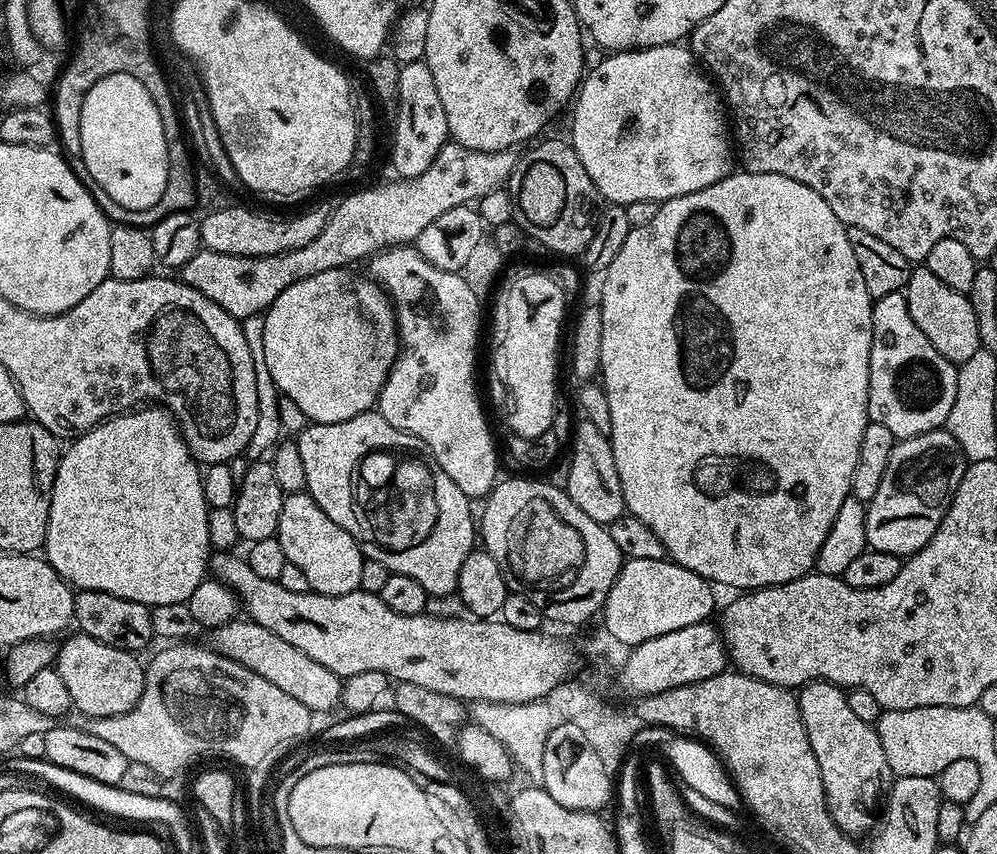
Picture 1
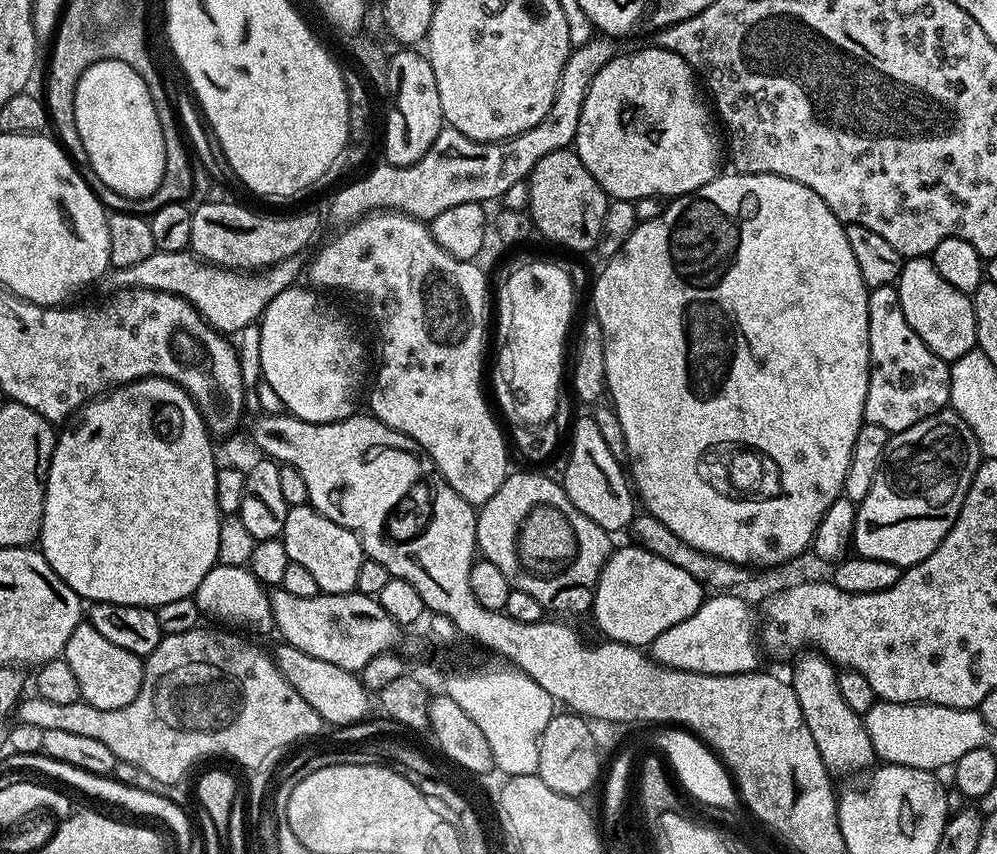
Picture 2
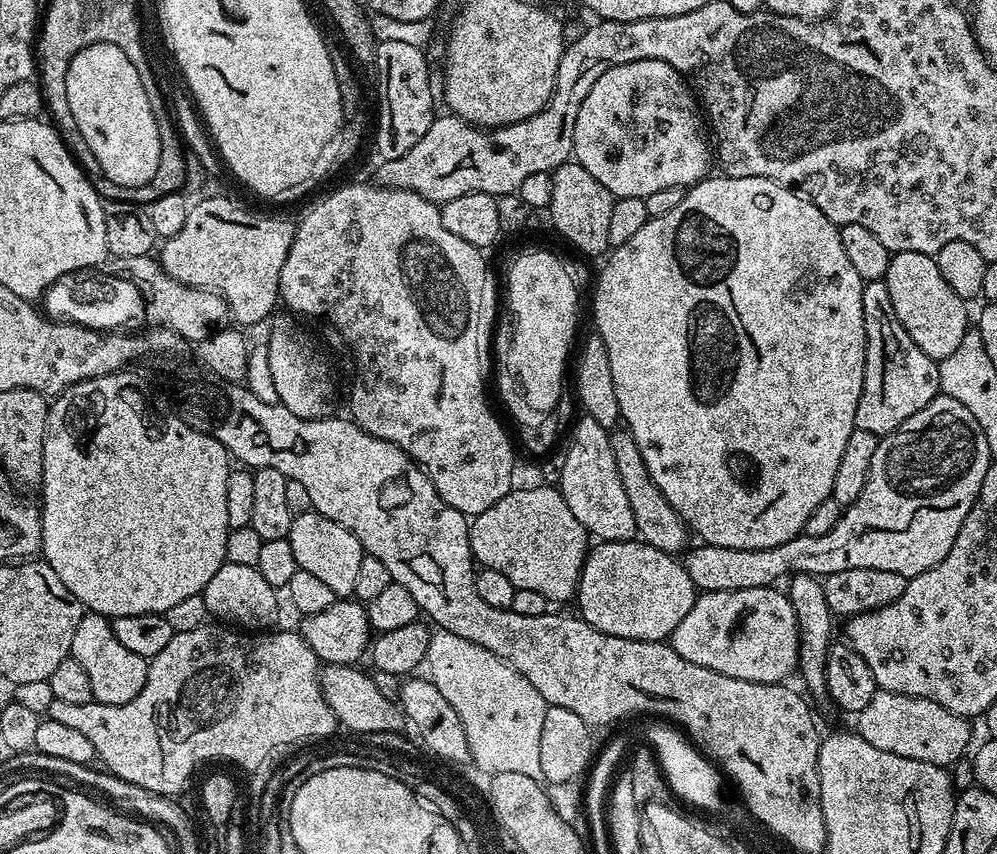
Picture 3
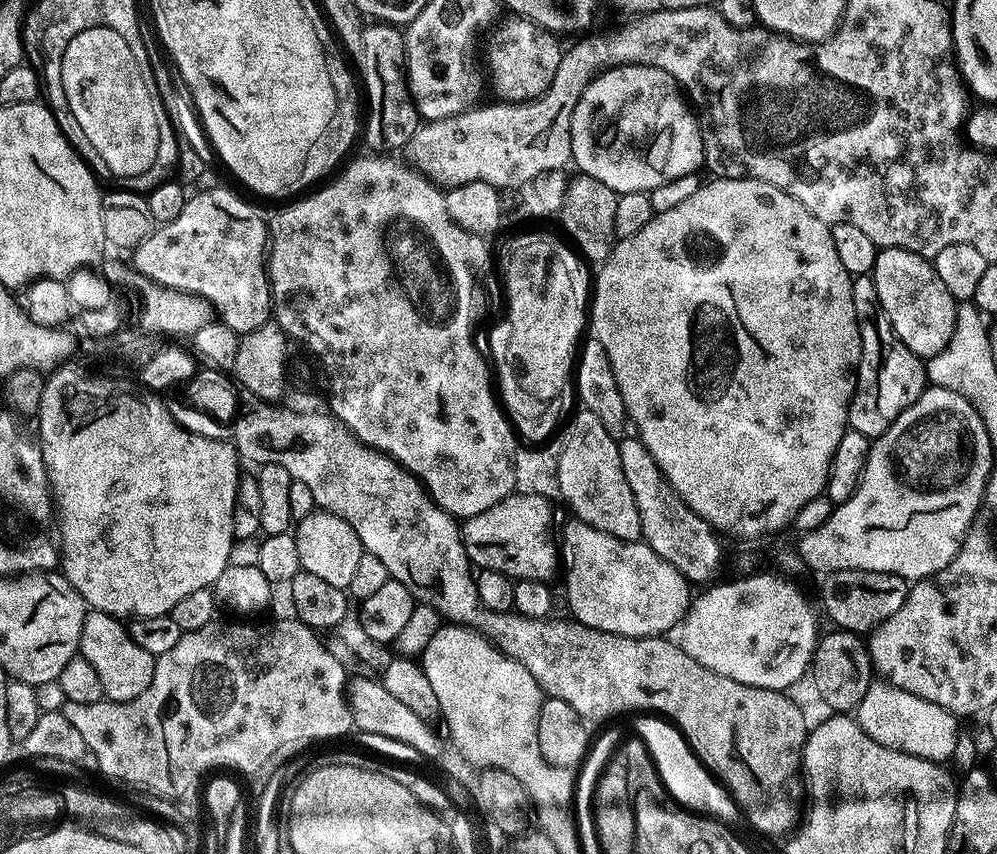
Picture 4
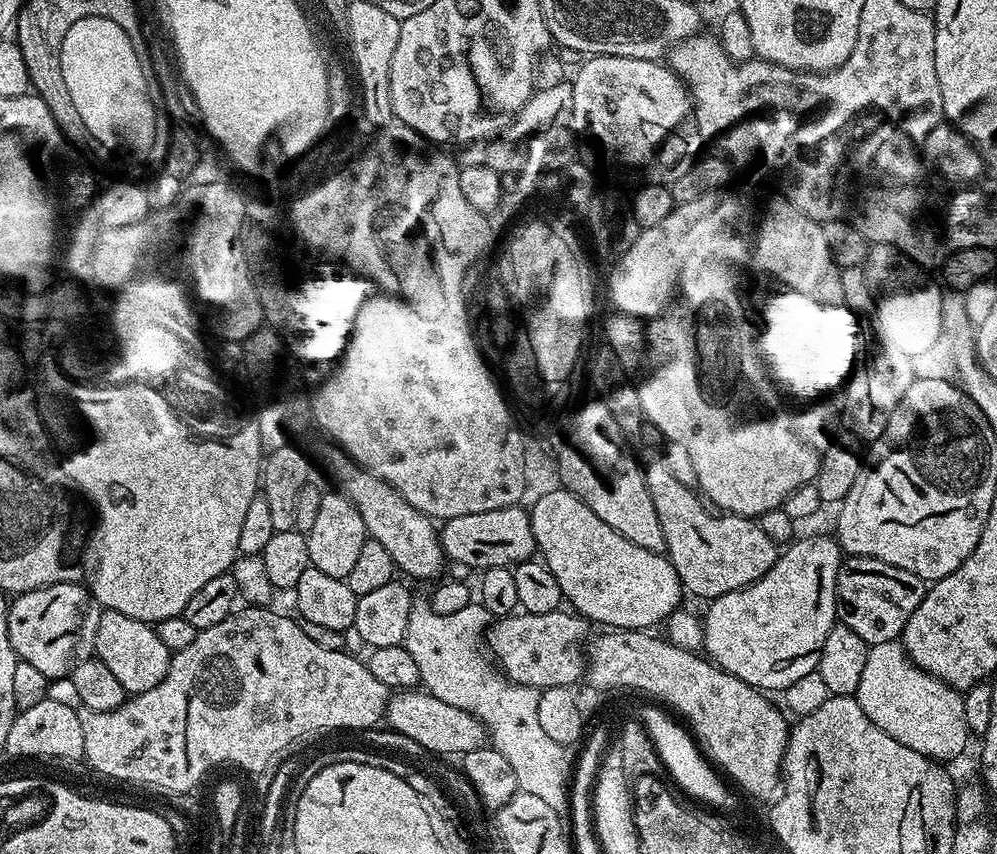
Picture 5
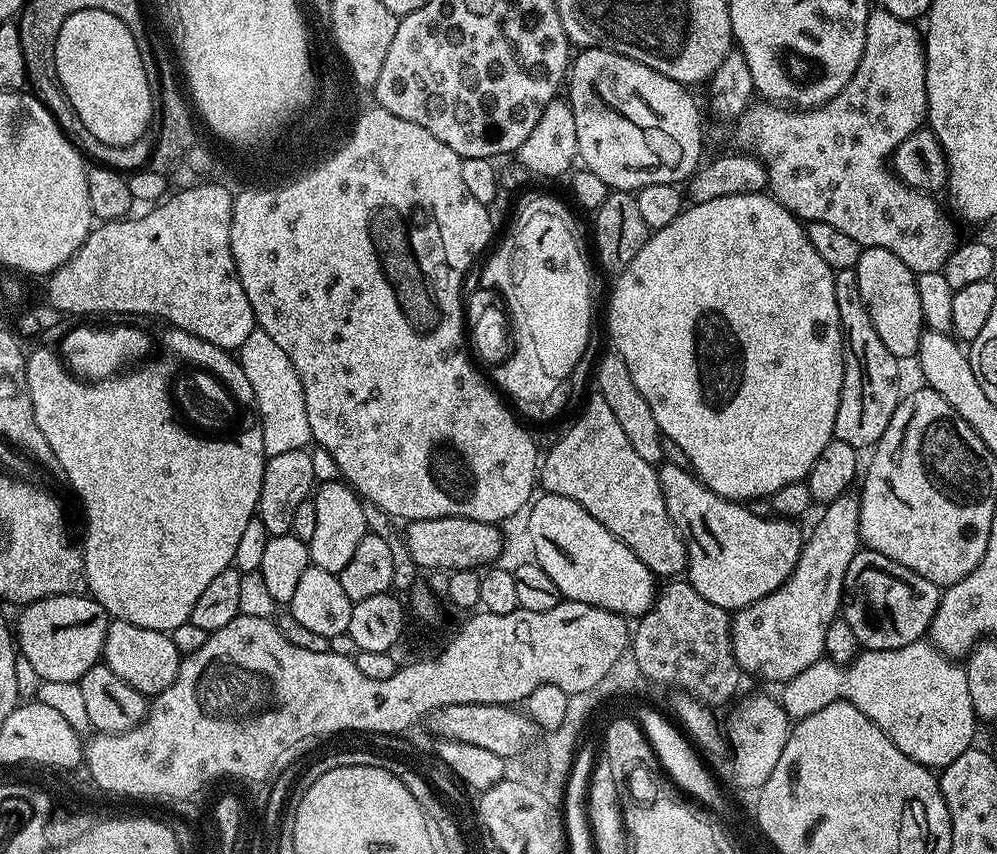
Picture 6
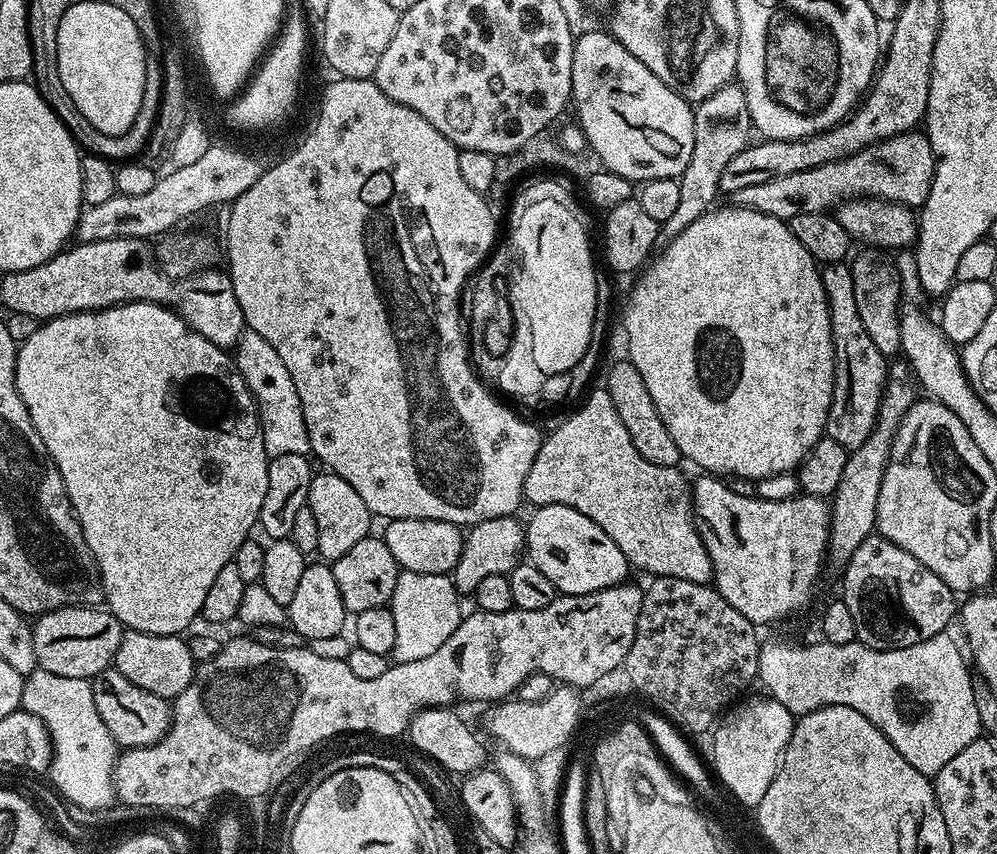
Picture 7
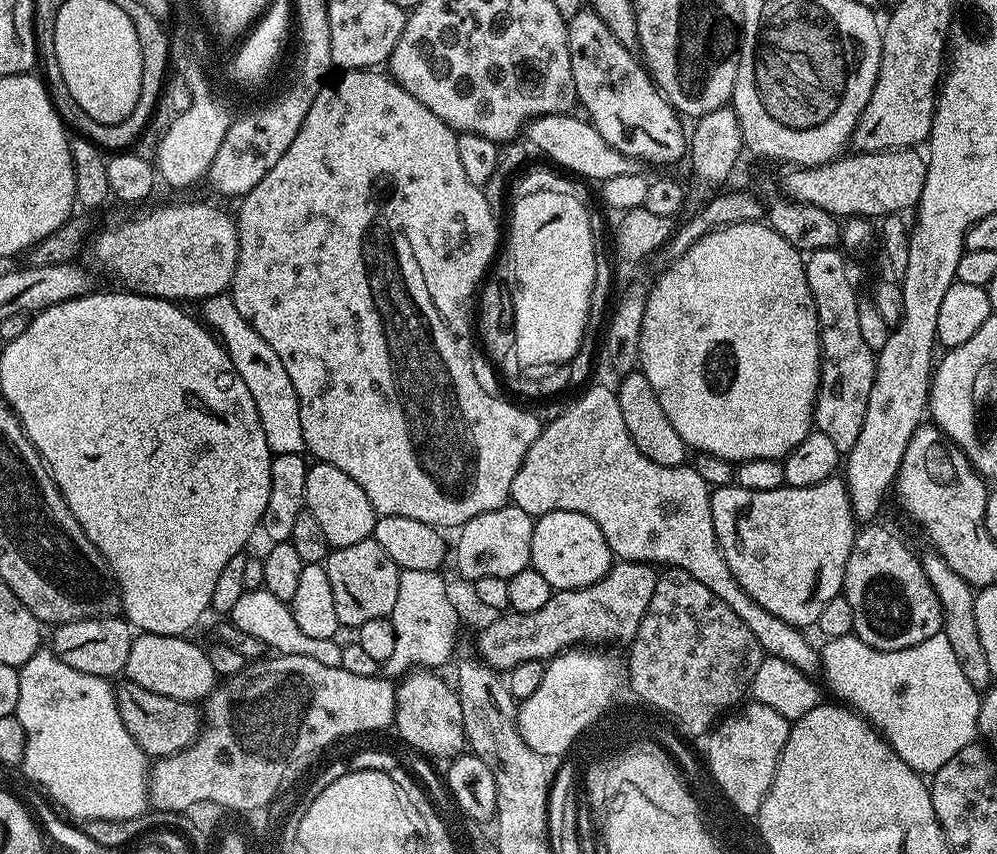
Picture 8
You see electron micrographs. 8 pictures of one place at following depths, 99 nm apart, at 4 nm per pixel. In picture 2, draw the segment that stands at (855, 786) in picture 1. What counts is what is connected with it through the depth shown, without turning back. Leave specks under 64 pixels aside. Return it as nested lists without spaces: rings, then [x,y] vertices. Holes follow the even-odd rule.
[[[816,650],[805,651],[800,658],[790,675],[790,683],[794,694],[798,694],[802,718],[806,718],[810,734],[814,734],[814,746],[818,746],[818,754],[822,754],[822,762],[829,773],[860,772],[868,767],[871,769],[872,760],[877,759],[877,754],[870,742],[870,734],[866,734],[862,717],[850,710],[850,706],[846,706],[842,693],[838,691],[837,665]]]

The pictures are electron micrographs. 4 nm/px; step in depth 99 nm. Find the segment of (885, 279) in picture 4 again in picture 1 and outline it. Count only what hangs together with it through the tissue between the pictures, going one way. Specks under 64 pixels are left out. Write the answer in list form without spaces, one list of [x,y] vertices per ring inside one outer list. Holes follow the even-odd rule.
[[[916,266],[912,269],[903,294],[906,306],[910,306],[910,318],[914,318],[918,330],[926,334],[930,346],[934,346],[942,358],[958,366],[967,362],[973,354],[978,354],[978,322],[974,318],[974,306],[970,306],[965,293],[950,290],[950,286],[946,286],[946,282],[941,282],[935,274],[930,274],[926,266]]]

